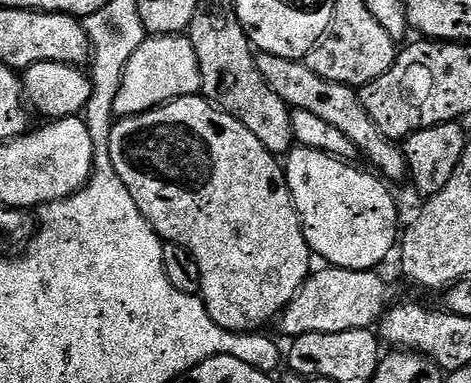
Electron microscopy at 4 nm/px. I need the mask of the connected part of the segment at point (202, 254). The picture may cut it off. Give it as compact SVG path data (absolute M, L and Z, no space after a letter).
M200 94L188 95L182 99L176 99L170 103L165 103L161 107L156 107L154 111L139 113L138 115L127 115L118 118L111 129L111 141L109 142L109 152L111 153L111 163L115 165L115 173L127 185L131 197L135 197L135 205L147 217L147 221L155 229L155 233L161 236L165 243L178 243L183 245L195 257L199 264L199 273L203 273L203 285L200 296L205 301L207 313L211 313L211 321L219 325L224 331L247 331L250 333L260 332L269 322L276 320L285 306L299 293L301 286L309 280L311 266L311 252L305 234L301 228L301 218L297 212L297 206L293 203L293 198L289 192L289 186L285 180L285 168L279 162L278 156L273 155L235 117L231 117L227 112L219 107L214 107L208 99Z

